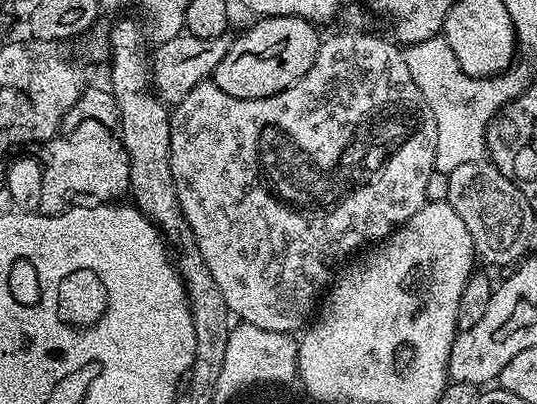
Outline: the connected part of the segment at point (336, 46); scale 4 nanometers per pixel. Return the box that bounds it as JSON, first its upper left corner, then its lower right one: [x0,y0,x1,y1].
[170,31,435,332]

